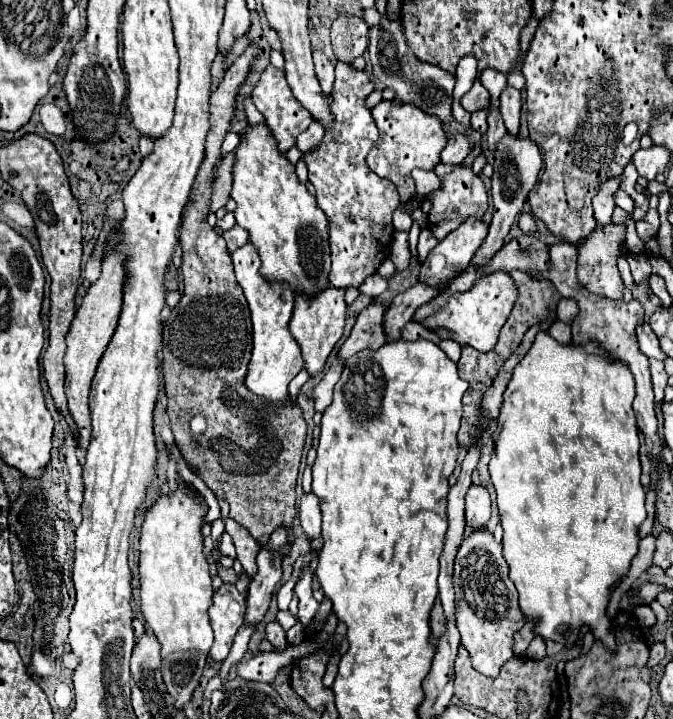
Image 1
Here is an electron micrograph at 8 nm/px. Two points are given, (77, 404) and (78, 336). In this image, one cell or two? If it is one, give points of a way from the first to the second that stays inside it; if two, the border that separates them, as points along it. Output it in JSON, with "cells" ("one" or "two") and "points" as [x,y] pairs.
{"cells":"one","points":[[76,370]]}

